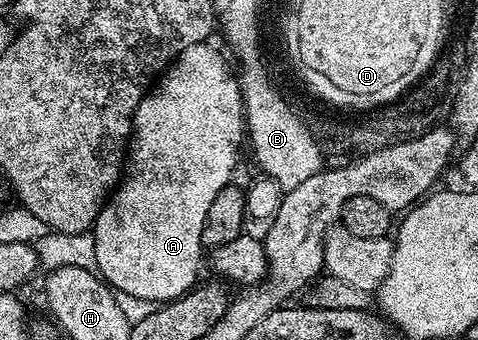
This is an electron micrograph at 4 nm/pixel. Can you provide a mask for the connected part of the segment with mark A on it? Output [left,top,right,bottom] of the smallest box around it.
[91,42,243,305]

